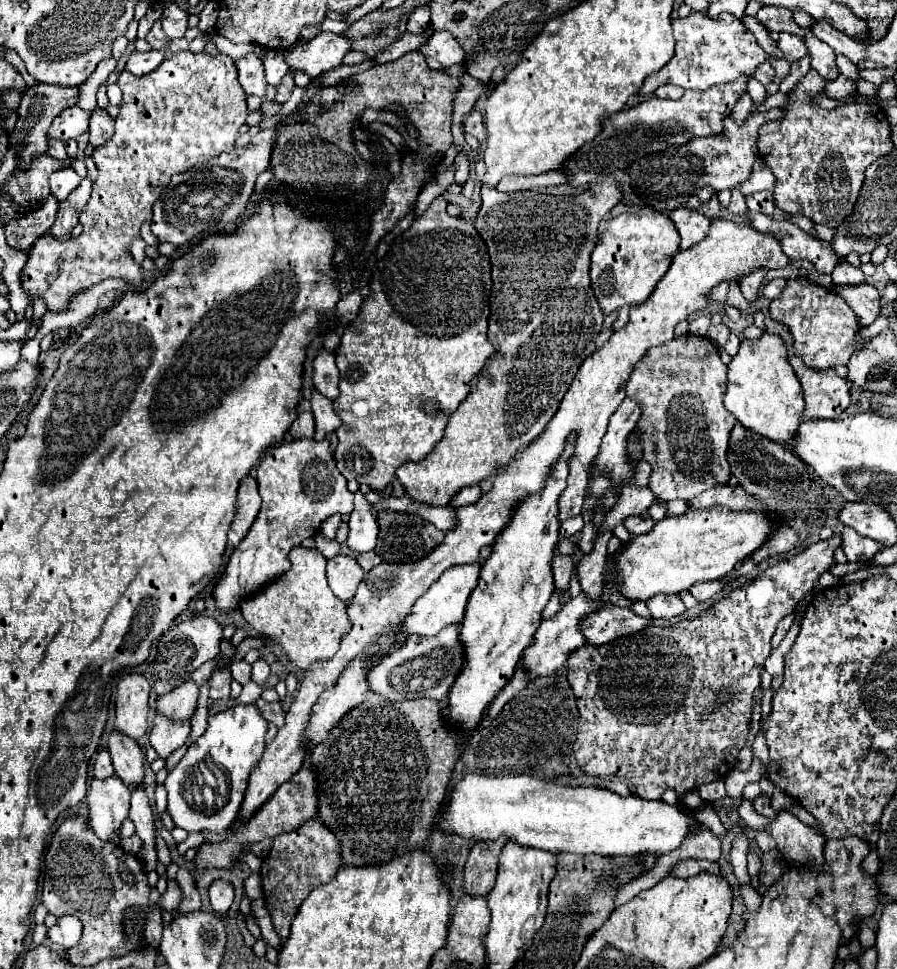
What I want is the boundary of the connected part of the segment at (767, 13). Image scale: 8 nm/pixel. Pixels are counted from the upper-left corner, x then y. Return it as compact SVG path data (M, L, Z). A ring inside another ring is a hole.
M764 6L758 10L756 14L758 22L764 24L764 28L776 36L778 32L790 32L790 34L796 34L796 36L806 36L808 30L800 28L794 18L792 18L792 12L790 10L778 10L774 6Z

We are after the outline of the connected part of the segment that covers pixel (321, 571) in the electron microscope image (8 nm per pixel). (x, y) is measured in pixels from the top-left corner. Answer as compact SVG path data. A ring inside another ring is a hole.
M292 548L288 554L292 568L282 576L278 582L270 584L268 590L262 590L262 594L254 596L254 600L246 600L240 606L240 612L244 620L250 624L252 630L256 630L260 636L266 636L274 640L284 654L288 656L288 662L294 668L308 670L314 662L326 662L330 660L332 654L338 652L340 648L340 638L350 630L350 620L348 620L348 602L336 598L336 594L330 590L326 582L326 558L318 550L308 550L308 548Z

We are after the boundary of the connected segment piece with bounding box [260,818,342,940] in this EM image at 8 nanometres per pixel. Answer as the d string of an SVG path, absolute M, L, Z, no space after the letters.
M312 818L304 822L298 830L280 834L272 840L272 848L262 862L260 876L262 876L264 900L272 916L274 930L282 940L288 938L292 918L296 916L300 904L308 898L310 890L316 884L330 882L340 866L342 866L340 844L334 838L334 834L322 822L318 822L318 818Z

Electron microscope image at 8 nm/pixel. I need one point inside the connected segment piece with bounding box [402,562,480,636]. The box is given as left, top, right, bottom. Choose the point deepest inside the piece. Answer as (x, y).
(445, 602)

